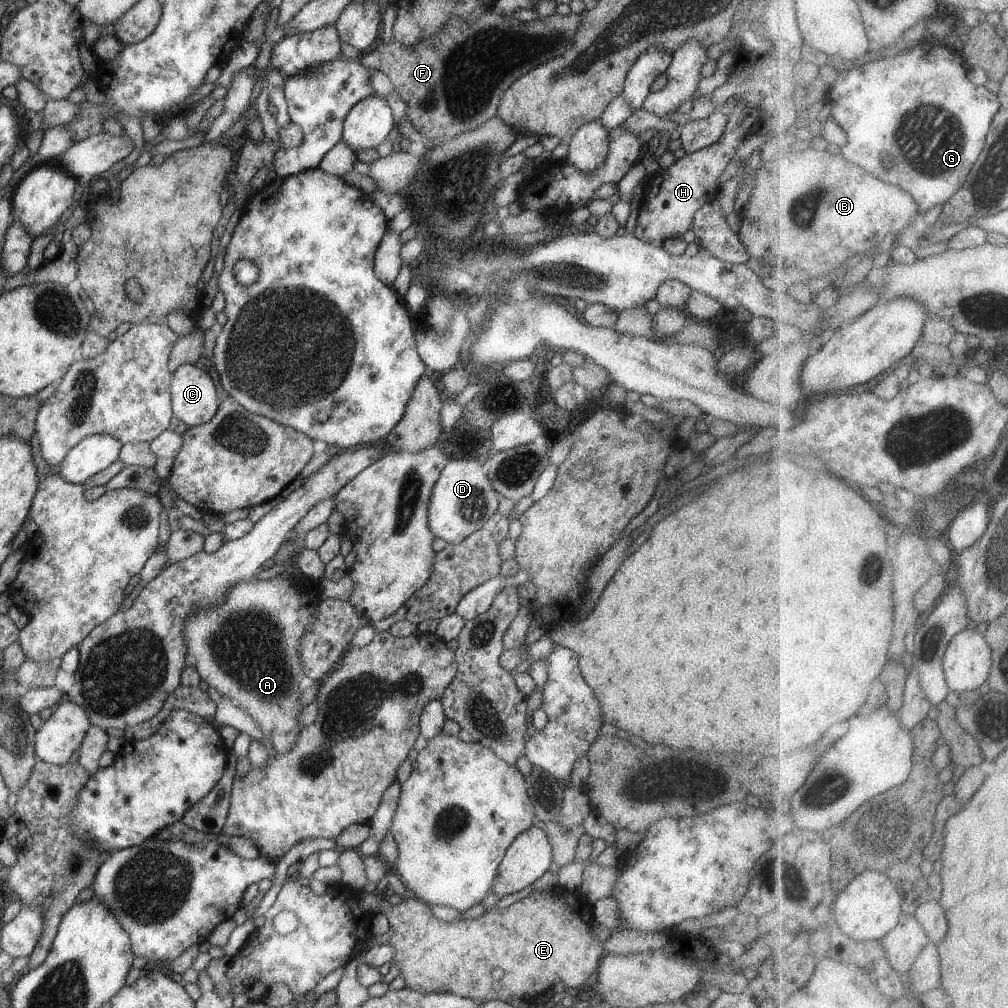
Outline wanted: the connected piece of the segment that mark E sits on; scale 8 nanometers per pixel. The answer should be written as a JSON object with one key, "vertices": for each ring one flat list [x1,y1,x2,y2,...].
{"vertices":[[536,889,529,896,520,901,510,904,505,908,494,908,492,907,488,911,484,911,479,917,474,919,456,919,453,921,444,922,439,918,435,917,433,909,428,903,421,901,418,898,409,896,397,905,391,905,387,901,387,897,376,896,374,892,369,893,365,890,357,890,356,894,360,901,360,906,364,906,367,911,373,914,383,913,389,920,389,928,394,930,394,934,388,943,392,943,395,948,395,957,393,962,398,962,400,966,400,975,406,980,406,986,412,990,420,991,421,993,433,993,433,992,451,992,458,996,469,998,470,1000,476,1001,477,1003,485,1003,488,1001,495,1001,496,999,502,999,503,1001,510,1001,514,996,520,998,520,1000,531,1001,536,998,543,997,547,993,551,992,552,985,555,982,562,982,563,986,566,987,566,992,571,993,571,989,579,988,582,984,590,982,590,978,594,978,596,969,599,967,601,959,604,957,606,952,602,947,603,939,594,938,592,936,592,924,586,922,582,918,582,914,578,914,570,904,566,904,566,900,562,896,556,896,552,892,538,892]]}

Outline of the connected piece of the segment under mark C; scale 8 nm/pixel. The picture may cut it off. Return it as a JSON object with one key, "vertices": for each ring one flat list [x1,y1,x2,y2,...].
{"vertices":[[181,364,172,375,171,407,174,416,188,427,212,420,218,410,218,396,210,373,195,364]]}

